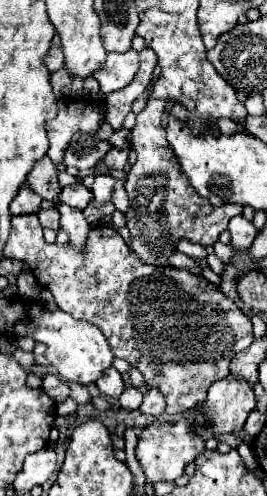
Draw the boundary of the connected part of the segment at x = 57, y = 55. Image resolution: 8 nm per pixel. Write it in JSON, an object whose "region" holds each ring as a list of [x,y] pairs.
{"region":[[[57,34],[51,40],[51,50],[49,50],[49,56],[47,56],[45,64],[47,64],[47,68],[51,72],[63,68],[63,50],[61,50],[61,42],[59,42],[59,36]]]}

